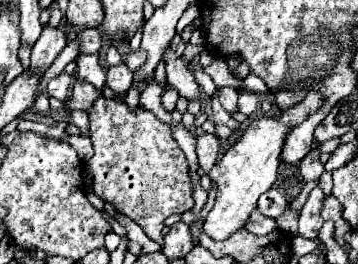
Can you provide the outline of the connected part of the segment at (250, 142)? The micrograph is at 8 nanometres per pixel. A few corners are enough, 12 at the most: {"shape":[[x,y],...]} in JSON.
{"shape":[[308,90],[278,116],[248,124],[210,170],[218,184],[204,232],[244,226],[278,178],[288,132],[320,110]]}

